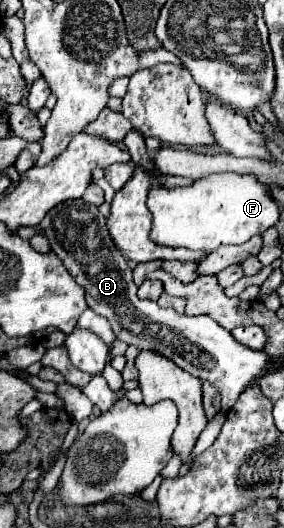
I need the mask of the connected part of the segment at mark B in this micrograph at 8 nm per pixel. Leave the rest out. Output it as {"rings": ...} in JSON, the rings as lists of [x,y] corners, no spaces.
{"rings":[[[82,198],[60,202],[36,228],[22,228],[18,232],[24,240],[30,240],[34,234],[44,234],[48,238],[52,252],[62,260],[70,276],[86,290],[88,306],[110,322],[118,340],[134,344],[138,350],[162,354],[192,376],[208,380],[222,396],[222,410],[234,406],[246,384],[256,384],[268,374],[268,356],[260,350],[246,350],[242,344],[234,342],[232,334],[218,326],[210,316],[178,314],[174,308],[160,308],[152,300],[140,300],[136,296],[132,270],[122,254],[114,250],[114,242],[110,242],[106,230],[106,218],[96,206],[90,206]]]}

